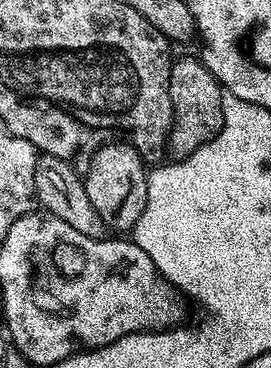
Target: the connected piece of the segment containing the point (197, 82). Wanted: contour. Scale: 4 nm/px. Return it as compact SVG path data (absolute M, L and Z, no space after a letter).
M184 56L173 59L170 70L172 128L168 131L168 148L173 157L183 158L210 142L222 130L222 98L225 93L204 65L203 59Z

